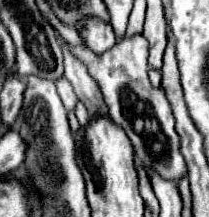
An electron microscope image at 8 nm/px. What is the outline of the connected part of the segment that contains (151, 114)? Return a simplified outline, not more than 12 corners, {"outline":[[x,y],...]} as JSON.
{"outline":[[148,43],[106,53],[60,45],[82,59],[110,119],[146,169],[188,175],[166,93],[148,81]]}

